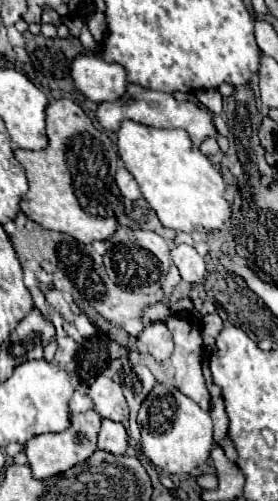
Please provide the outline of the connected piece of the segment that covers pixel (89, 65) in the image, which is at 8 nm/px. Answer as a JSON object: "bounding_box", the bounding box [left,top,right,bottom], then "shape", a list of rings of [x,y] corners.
{"bounding_box":[71,54,127,102],"shape":[[[79,54],[71,62],[71,80],[77,92],[91,102],[113,102],[125,94],[127,76],[119,64],[109,64],[101,56]]]}

